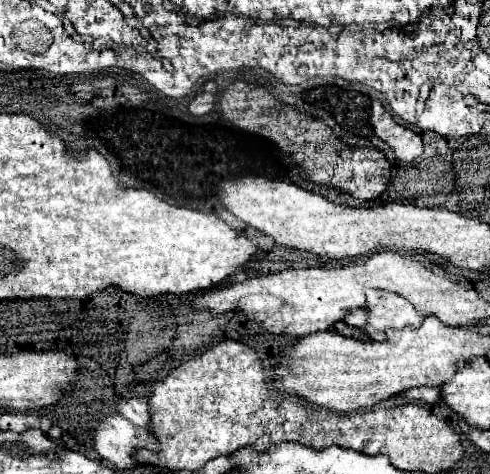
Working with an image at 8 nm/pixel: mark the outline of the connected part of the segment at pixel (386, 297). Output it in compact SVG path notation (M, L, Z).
M380 289L366 291L364 311L368 315L364 333L374 341L382 341L386 329L418 327L422 323L422 317L416 315L416 309L406 299Z

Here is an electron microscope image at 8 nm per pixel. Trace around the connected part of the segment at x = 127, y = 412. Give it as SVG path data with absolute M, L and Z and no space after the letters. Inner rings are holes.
M130 397L130 399L116 399L114 401L116 411L130 419L134 425L140 425L144 429L150 431L150 409L146 399L138 399L138 397Z

